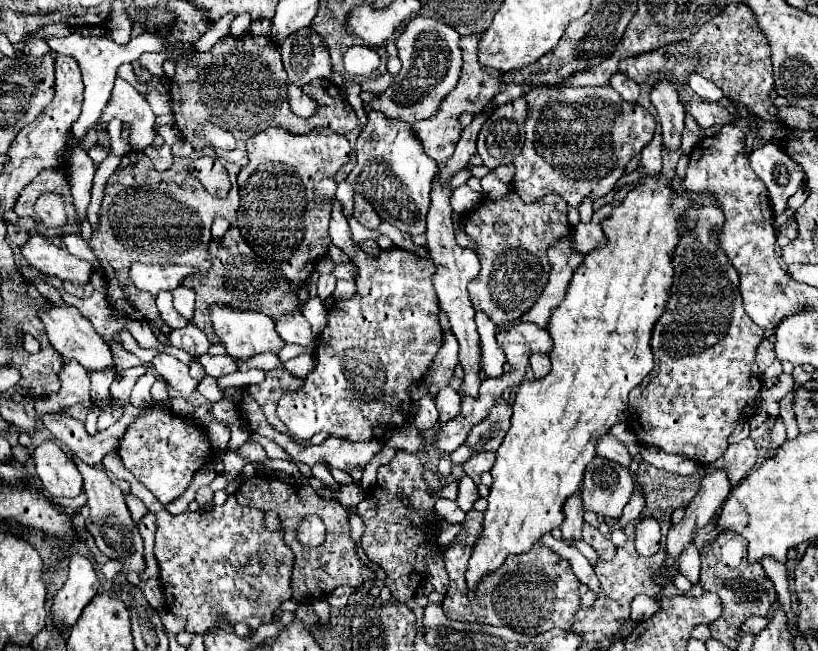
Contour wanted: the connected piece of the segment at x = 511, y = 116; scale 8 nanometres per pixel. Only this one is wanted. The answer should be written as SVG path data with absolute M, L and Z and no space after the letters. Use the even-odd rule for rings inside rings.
M514 99L512 103L496 107L488 117L488 123L478 135L478 155L484 165L494 171L500 165L512 165L514 157L524 147L524 123L526 123L526 99Z

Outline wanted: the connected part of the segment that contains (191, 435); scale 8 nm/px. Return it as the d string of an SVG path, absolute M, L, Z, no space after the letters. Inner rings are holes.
M150 409L140 415L120 439L118 455L126 469L164 505L178 499L186 491L194 473L212 461L206 431L168 409Z

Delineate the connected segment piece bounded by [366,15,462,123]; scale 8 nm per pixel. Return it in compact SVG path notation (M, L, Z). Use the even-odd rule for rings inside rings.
M416 15L406 25L402 35L396 39L396 47L400 51L398 57L402 61L400 73L394 77L394 83L378 99L366 103L366 107L382 111L386 117L402 119L408 123L416 123L436 115L436 111L440 109L440 101L460 81L462 51L458 43L460 43L460 35L456 29L440 21Z

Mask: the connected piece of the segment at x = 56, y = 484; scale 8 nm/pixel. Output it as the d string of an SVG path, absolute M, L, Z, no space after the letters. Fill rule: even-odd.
M44 441L32 453L36 475L54 497L76 497L82 491L82 475L74 459L56 443Z

